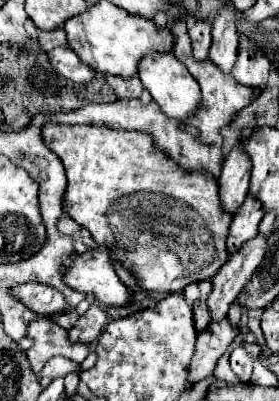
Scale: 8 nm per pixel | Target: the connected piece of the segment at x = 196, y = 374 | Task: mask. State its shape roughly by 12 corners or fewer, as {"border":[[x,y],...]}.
{"border":[[228,316],[200,332],[188,380],[212,376],[240,336]]}

